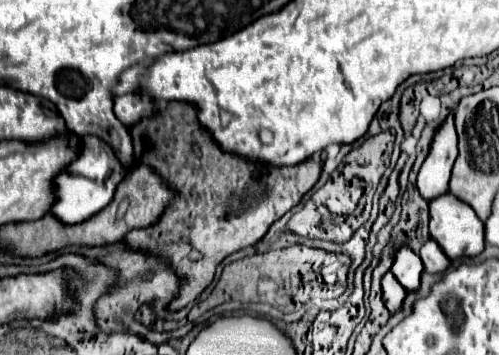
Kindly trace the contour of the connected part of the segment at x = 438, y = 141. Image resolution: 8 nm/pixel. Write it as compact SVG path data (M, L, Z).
M450 113L444 123L436 129L430 143L430 153L418 171L418 191L426 201L448 193L450 171L456 161L456 129L454 113Z

